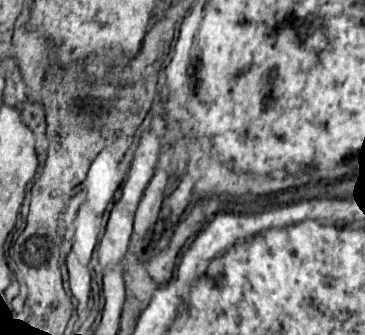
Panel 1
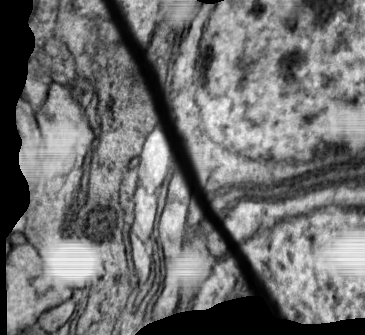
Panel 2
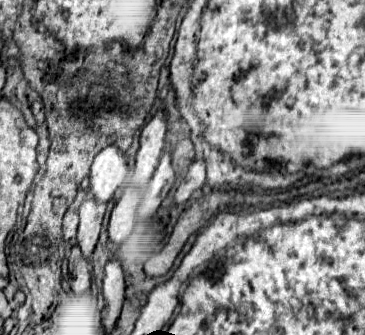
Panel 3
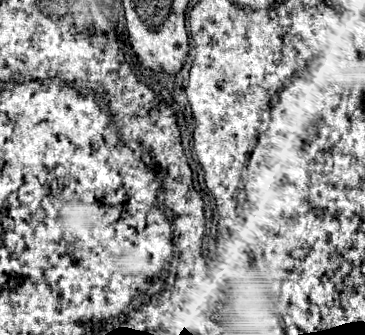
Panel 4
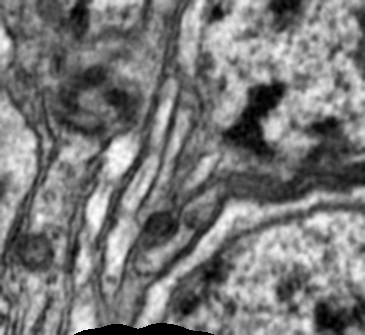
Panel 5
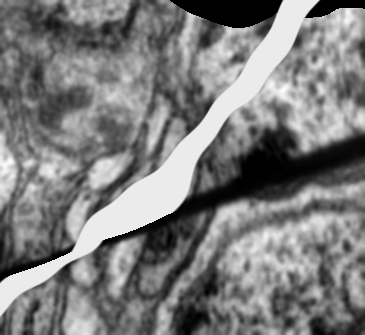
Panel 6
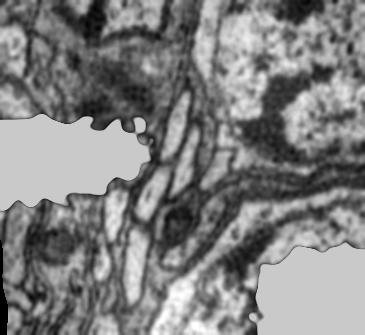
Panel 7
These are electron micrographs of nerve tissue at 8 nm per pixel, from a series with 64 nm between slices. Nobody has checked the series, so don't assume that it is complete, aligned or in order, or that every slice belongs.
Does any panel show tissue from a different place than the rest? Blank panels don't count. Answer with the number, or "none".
4

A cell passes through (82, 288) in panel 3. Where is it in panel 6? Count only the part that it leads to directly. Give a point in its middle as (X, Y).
(85, 271)

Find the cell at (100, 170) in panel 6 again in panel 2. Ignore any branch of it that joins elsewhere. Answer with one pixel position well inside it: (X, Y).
(153, 167)

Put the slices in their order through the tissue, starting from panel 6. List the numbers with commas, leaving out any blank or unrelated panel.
6, 5, 7, 3, 1, 2

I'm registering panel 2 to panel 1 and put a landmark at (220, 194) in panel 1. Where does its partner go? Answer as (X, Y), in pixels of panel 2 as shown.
(241, 181)

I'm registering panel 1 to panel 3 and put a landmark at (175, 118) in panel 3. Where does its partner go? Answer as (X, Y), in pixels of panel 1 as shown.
(175, 118)

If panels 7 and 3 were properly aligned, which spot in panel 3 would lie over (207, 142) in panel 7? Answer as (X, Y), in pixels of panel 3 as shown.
(187, 148)

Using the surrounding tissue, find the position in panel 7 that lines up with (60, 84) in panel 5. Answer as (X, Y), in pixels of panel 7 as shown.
(79, 80)

